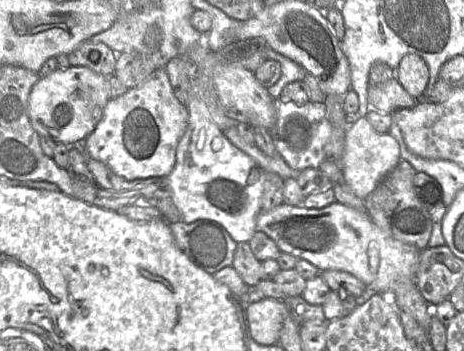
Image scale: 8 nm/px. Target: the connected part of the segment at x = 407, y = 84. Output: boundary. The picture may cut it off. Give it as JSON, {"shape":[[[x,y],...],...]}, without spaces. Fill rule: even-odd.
{"shape":[[[407,54],[401,59],[395,77],[412,97],[419,99],[428,88],[429,68],[420,56]]]}

